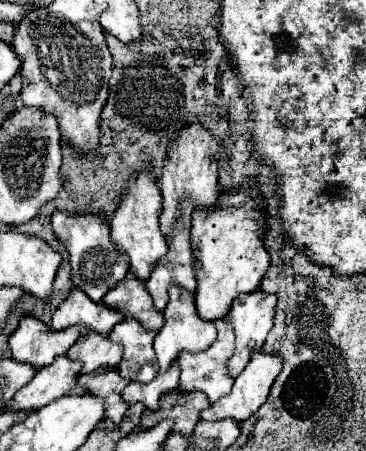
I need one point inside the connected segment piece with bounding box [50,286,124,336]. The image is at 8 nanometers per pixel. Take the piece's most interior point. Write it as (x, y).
(77, 309)

